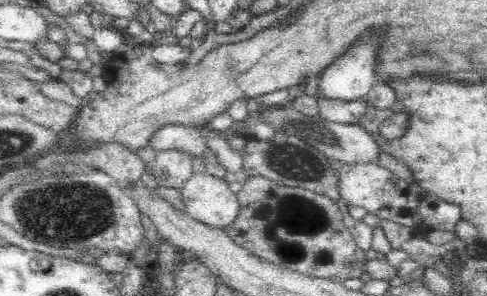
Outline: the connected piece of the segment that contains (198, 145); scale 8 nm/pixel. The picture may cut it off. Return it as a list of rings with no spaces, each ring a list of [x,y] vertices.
[[[168,125],[160,129],[149,145],[157,152],[182,151],[187,153],[192,160],[200,157],[207,147],[200,131],[178,125]]]

